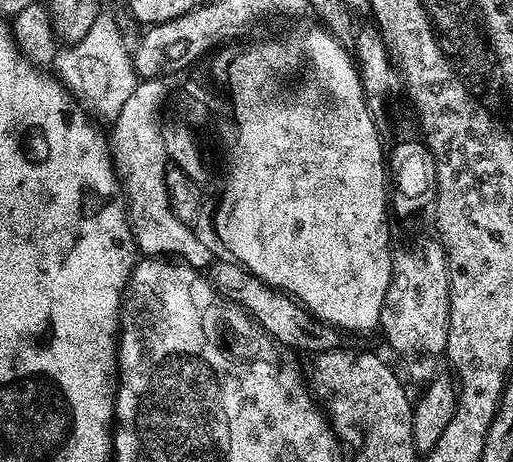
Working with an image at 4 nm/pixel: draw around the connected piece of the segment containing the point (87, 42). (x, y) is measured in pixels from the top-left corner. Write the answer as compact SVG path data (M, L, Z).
M99 17L93 23L92 29L88 31L88 36L82 38L80 42L59 48L54 58L52 69L59 82L66 87L71 96L87 112L93 113L96 117L97 115L104 117L106 121L112 121L119 115L120 110L123 109L125 102L128 101L129 96L140 81L129 46L126 47L115 23L110 19L106 19L106 17Z

